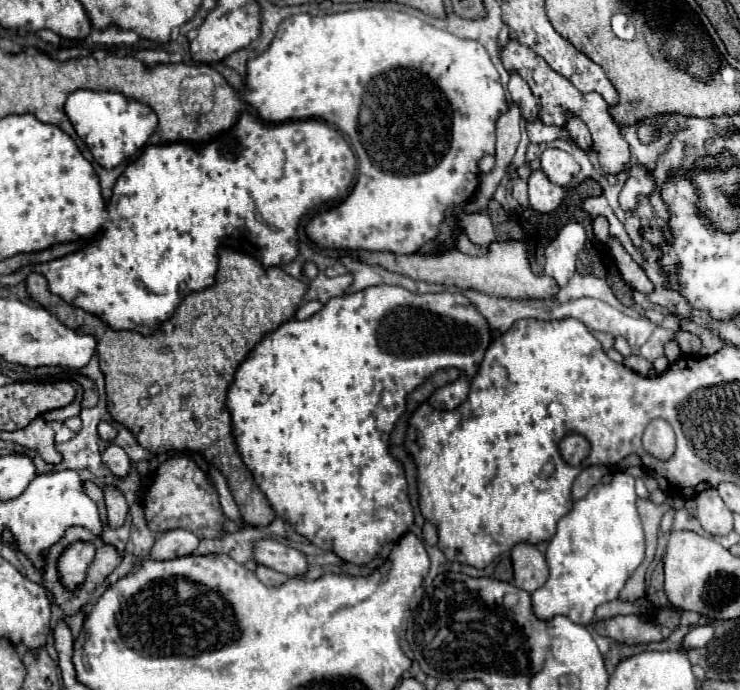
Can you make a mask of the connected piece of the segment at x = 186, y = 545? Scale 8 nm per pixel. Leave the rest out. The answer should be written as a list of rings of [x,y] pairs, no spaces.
[[[171,529],[161,533],[153,547],[149,557],[157,561],[167,561],[167,559],[177,559],[183,555],[191,555],[199,545],[199,537],[187,529]]]

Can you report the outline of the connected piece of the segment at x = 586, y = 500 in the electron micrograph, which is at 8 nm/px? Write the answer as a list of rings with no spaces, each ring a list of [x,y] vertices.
[[[625,471],[607,473],[557,523],[557,533],[545,553],[549,579],[531,595],[541,621],[565,615],[577,625],[589,625],[597,605],[619,597],[625,581],[645,559],[645,537],[635,501],[635,479]]]

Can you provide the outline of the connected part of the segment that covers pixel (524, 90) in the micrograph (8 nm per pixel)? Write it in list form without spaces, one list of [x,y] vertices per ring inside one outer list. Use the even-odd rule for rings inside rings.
[[[515,71],[511,73],[511,81],[509,81],[509,87],[507,89],[509,89],[515,105],[521,109],[523,119],[525,121],[537,121],[539,119],[541,105],[539,105],[537,97],[533,95],[533,91],[529,89],[529,85],[521,79],[519,73],[515,73]]]

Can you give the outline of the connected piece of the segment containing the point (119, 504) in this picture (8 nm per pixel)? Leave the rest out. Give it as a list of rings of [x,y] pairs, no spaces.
[[[113,485],[103,487],[105,504],[107,509],[107,525],[111,529],[117,529],[125,523],[125,517],[129,513],[127,501],[121,491],[117,491]]]

